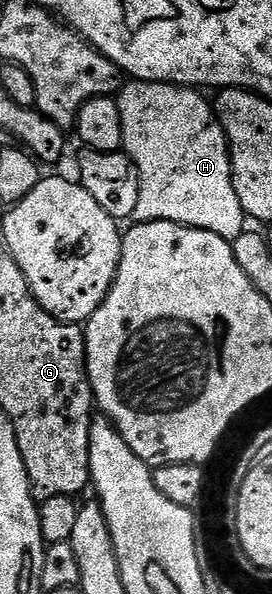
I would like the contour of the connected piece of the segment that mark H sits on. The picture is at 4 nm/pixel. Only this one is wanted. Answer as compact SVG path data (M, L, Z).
M130 81L123 86L117 96L118 108L120 109L120 121L124 125L123 148L130 159L136 165L140 177L140 201L136 201L136 213L133 217L134 223L151 223L152 221L172 221L185 227L204 229L208 233L216 233L216 237L224 237L233 241L240 237L248 227L248 216L240 205L240 197L236 197L234 188L234 174L230 171L230 146L226 143L224 129L218 123L211 100L205 99L203 92L189 87L176 87L172 83L143 83L141 81Z

